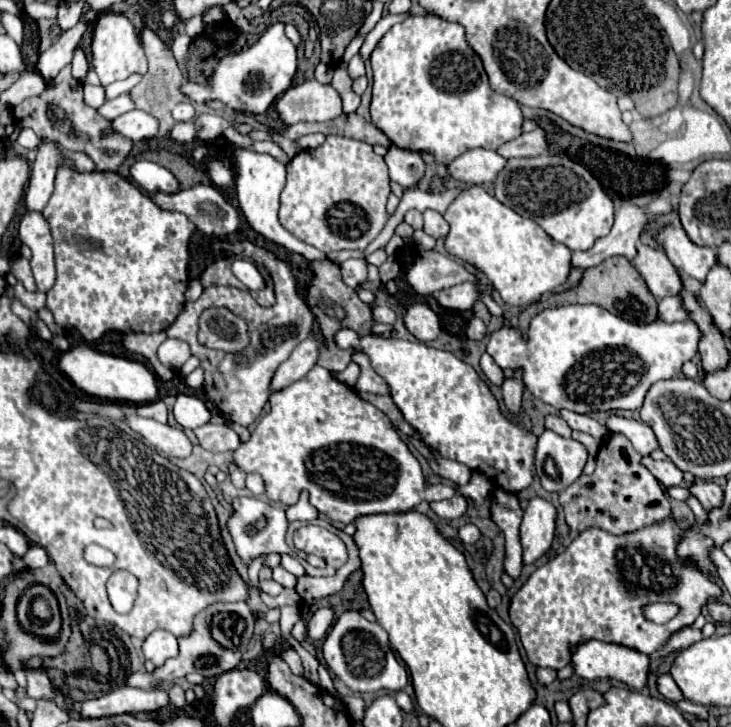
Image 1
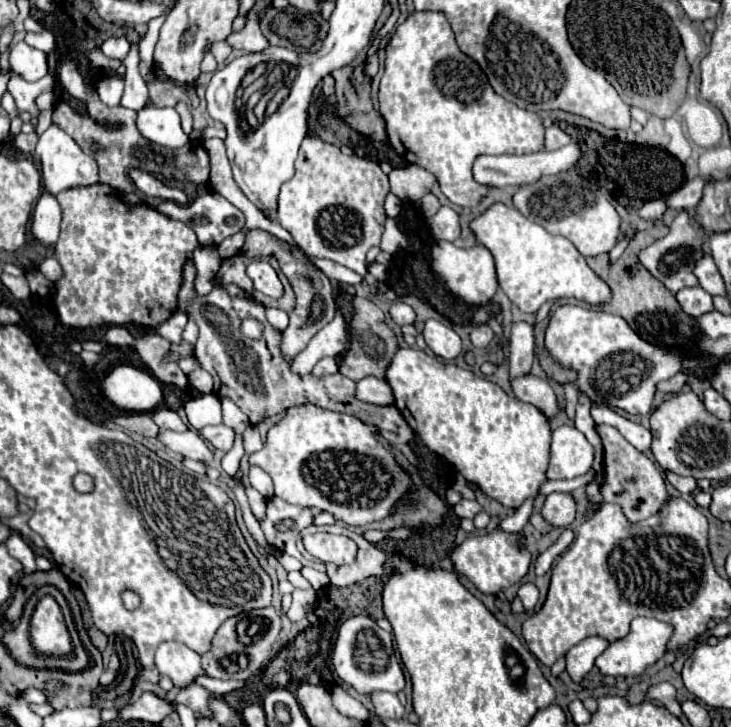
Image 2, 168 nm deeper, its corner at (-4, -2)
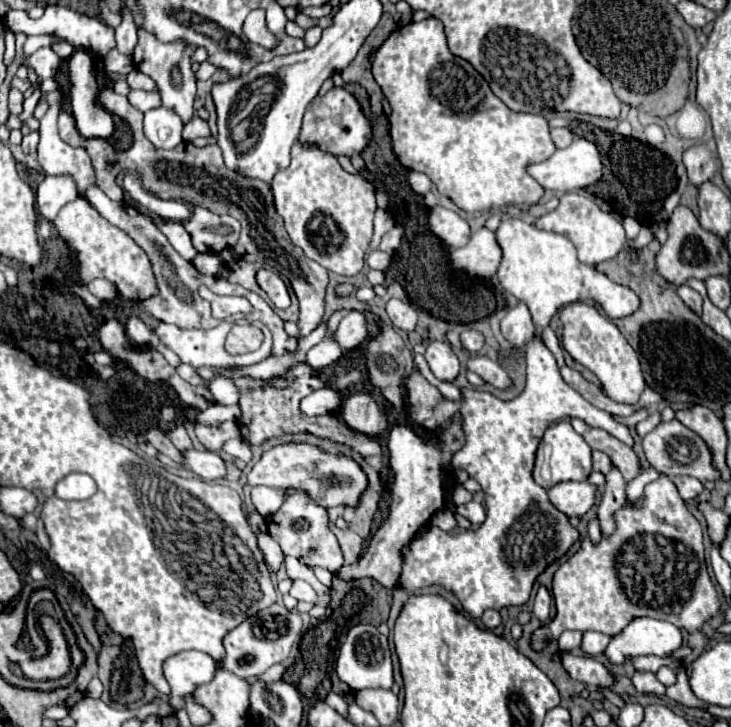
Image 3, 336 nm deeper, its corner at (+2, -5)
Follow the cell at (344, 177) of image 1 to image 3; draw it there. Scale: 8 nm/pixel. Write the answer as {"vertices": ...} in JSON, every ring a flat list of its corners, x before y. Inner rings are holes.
{"vertices":[[294,144,292,162,272,180,278,214,284,218,290,240,330,272,354,276,364,266,376,212,374,188,360,174,348,174,334,156,318,146]]}

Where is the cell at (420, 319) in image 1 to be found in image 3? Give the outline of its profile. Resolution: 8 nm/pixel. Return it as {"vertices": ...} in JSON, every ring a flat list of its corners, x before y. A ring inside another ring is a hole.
{"vertices":[[430,342,426,348,426,360,428,366,432,370,432,374,442,380,442,382,454,382,458,372,460,372,460,364,456,354,452,352,450,344,446,342]]}

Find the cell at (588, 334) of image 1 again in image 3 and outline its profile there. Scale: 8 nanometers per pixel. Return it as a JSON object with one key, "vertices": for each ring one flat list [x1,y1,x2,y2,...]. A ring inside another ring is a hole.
{"vertices":[[588,302,564,306,560,310,560,318,564,324,564,348,570,352,570,356,600,378,604,394,608,394,608,398,624,404,636,404,646,388,646,382,642,378,638,354,626,342,620,330,600,312,596,304]]}

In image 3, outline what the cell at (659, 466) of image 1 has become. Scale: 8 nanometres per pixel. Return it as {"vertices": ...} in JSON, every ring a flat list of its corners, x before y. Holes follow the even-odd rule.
{"vertices":[[674,476,672,480,674,480,680,496,682,496,686,502,698,498,698,494,704,490,702,482,696,480,696,478,692,478,692,476]]}

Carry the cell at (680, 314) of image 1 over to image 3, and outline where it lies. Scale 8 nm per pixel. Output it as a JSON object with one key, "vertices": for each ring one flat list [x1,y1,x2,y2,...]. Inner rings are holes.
{"vertices":[[682,284,682,286,676,288,676,292,678,292,678,296,684,300,684,304,686,304,690,310,694,310,696,314,702,314,702,296,700,296,696,290,692,290,690,286]]}

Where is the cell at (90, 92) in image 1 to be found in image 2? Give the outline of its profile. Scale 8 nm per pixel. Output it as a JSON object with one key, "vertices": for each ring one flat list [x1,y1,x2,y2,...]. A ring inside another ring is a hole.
{"vertices":[[106,77,98,83,96,91,98,91,102,103,106,103,108,107,116,107,120,97,122,97,122,91,124,91,124,81,114,79,114,77]]}

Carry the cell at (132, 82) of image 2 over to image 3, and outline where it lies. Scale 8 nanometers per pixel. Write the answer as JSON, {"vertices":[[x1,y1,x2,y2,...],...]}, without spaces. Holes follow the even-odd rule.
{"vertices":[[122,8,122,22,120,26,116,28,116,48,126,54,126,56,132,56,134,52,134,46,136,46,136,24,134,24,134,18,130,14,128,8]]}

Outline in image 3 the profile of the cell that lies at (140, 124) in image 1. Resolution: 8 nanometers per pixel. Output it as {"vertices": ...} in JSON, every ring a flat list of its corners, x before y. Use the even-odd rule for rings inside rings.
{"vertices":[[154,108,144,114,144,134,156,148,176,148,182,142,182,120,168,108]]}

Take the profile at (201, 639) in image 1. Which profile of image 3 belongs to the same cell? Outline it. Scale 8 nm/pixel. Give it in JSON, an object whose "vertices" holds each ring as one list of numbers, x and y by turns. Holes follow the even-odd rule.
{"vertices":[[272,604,270,608,262,610,262,616,252,616,246,622,242,622,238,628,234,628,226,638,224,638,224,648,226,648,226,658,222,660,222,668,242,676,242,678,254,678,266,672,270,666,284,662,292,650,294,644,300,642,304,634,304,624,302,618,286,610,286,606],[256,628,256,632,252,632]]}

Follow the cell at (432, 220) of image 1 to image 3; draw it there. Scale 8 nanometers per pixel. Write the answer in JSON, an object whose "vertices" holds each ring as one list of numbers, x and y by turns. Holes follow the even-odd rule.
{"vertices":[[442,206,430,210,430,230,450,248,460,248,470,240,468,222]]}

